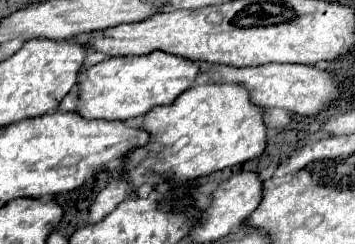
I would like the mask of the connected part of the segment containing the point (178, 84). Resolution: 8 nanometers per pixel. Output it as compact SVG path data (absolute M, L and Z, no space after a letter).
M150 53L144 57L112 57L112 59L104 59L98 65L86 69L80 75L78 81L78 99L82 101L76 107L76 113L82 115L84 119L106 119L106 121L126 121L126 119L134 119L144 115L146 111L150 111L156 105L168 105L172 103L180 93L184 93L188 87L192 87L194 79L200 75L200 67L194 61L182 59L182 57L174 57L168 53Z

